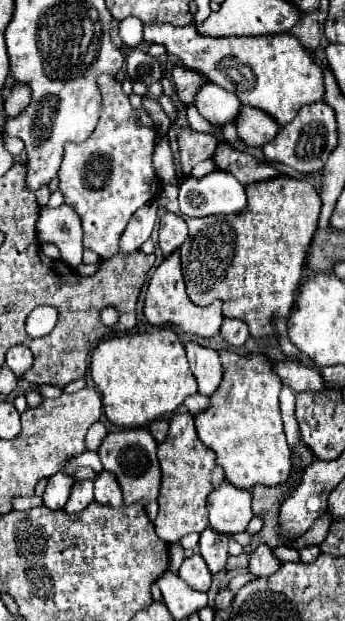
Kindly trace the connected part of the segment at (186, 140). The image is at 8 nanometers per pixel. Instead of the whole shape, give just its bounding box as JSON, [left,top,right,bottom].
[178,129,218,175]

